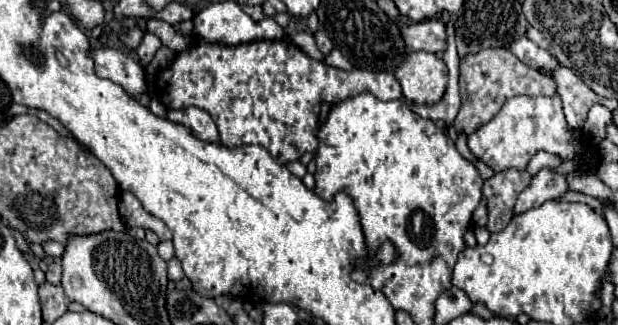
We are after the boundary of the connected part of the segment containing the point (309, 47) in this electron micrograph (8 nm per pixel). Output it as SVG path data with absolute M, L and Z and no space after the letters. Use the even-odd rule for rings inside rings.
M299 32L295 38L293 38L293 42L309 56L309 58L315 58L315 60L325 60L325 56L321 54L321 50L317 48L317 44L315 44L315 38L313 38L313 34L311 32Z

